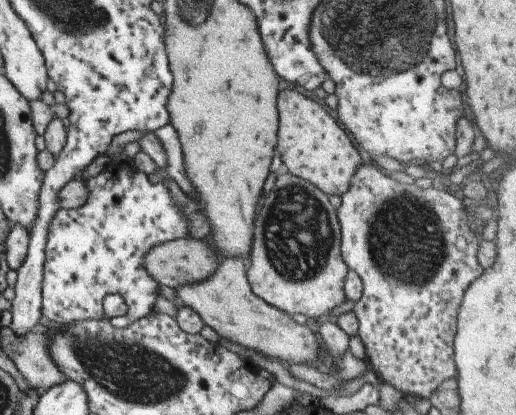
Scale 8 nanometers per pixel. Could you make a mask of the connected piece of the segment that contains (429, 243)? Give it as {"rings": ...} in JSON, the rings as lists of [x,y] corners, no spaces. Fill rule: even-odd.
{"rings":[[[360,165],[352,175],[348,190],[341,196],[341,204],[336,209],[338,220],[342,224],[342,256],[349,269],[356,271],[363,282],[363,293],[360,300],[355,304],[353,311],[356,313],[360,336],[367,352],[366,360],[384,382],[392,384],[394,388],[401,390],[404,395],[414,394],[415,397],[429,398],[432,393],[448,379],[457,378],[456,363],[454,360],[454,339],[457,333],[457,316],[465,293],[465,290],[482,276],[484,269],[477,259],[479,247],[478,237],[468,225],[468,215],[462,202],[449,192],[429,187],[427,189],[413,185],[406,185],[385,176],[374,165]]]}

